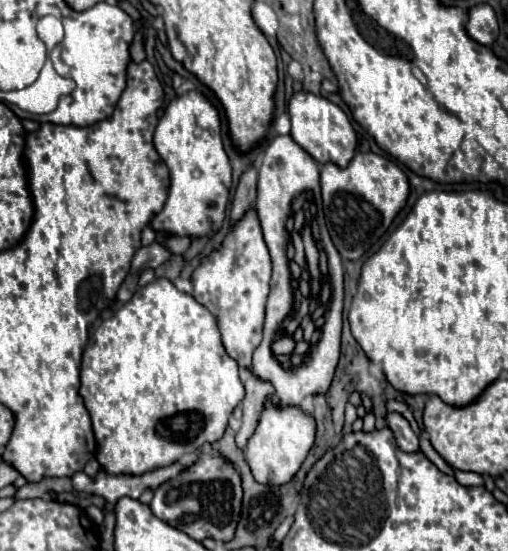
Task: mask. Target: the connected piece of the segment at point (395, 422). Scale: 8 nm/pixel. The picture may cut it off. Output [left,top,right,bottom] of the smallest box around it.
[387,414,419,452]

